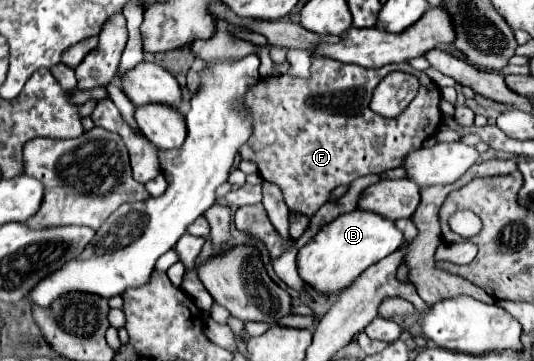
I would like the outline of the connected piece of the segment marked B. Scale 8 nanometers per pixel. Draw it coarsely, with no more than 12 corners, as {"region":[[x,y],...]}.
{"region":[[353,210],[297,254],[301,280],[339,294],[403,244],[395,224]]}

